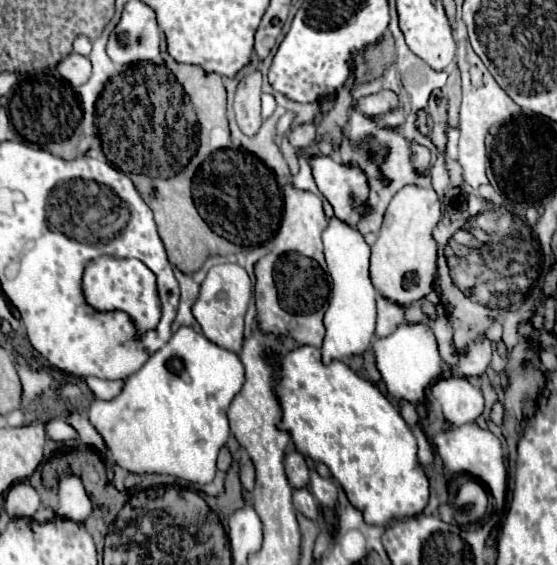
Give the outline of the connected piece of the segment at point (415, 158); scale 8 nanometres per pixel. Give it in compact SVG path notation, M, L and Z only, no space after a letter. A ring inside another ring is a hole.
M411 145L411 163L417 173L427 173L429 163L431 163L431 153L427 147L421 145Z

